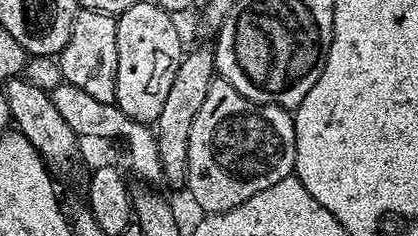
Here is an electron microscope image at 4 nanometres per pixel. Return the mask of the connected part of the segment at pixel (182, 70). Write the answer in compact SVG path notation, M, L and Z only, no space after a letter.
M194 47L188 51L181 60L179 70L176 71L175 79L171 82L170 93L163 102L162 113L154 121L156 131L156 142L159 146L159 158L161 162L161 173L164 183L171 186L182 187L186 178L187 147L190 142L190 128L207 98L207 91L210 90L210 82L216 75L216 55L209 47Z

